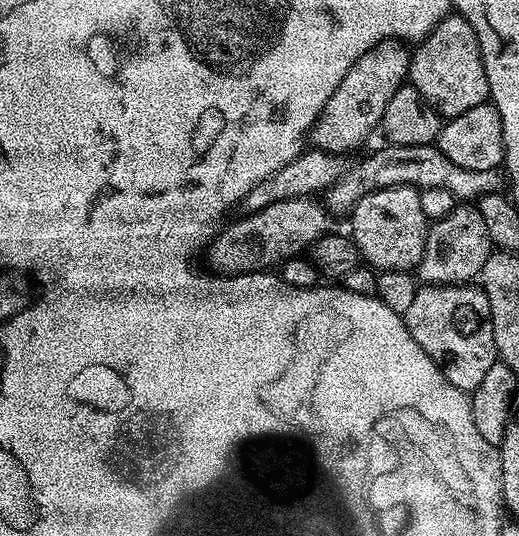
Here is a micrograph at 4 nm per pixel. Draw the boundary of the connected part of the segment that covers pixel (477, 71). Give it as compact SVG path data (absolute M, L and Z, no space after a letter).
M443 16L434 26L434 30L430 30L430 34L423 37L419 43L411 53L412 65L408 67L408 80L441 117L451 118L466 114L466 110L489 99L488 79L478 38L474 34L474 26L470 26L464 16Z

